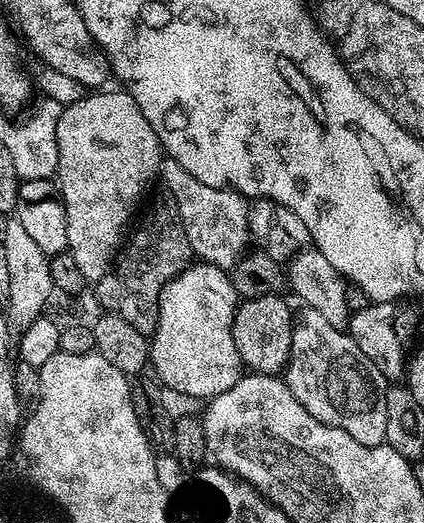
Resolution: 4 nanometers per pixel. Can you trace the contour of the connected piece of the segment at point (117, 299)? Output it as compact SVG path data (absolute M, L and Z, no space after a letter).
M169 194L160 195L160 199L148 205L143 216L140 214L134 220L114 263L93 287L93 291L99 294L104 312L125 317L133 329L148 337L155 334L159 298L165 285L169 285L193 262L189 237L185 237L185 225L181 221L177 201Z

